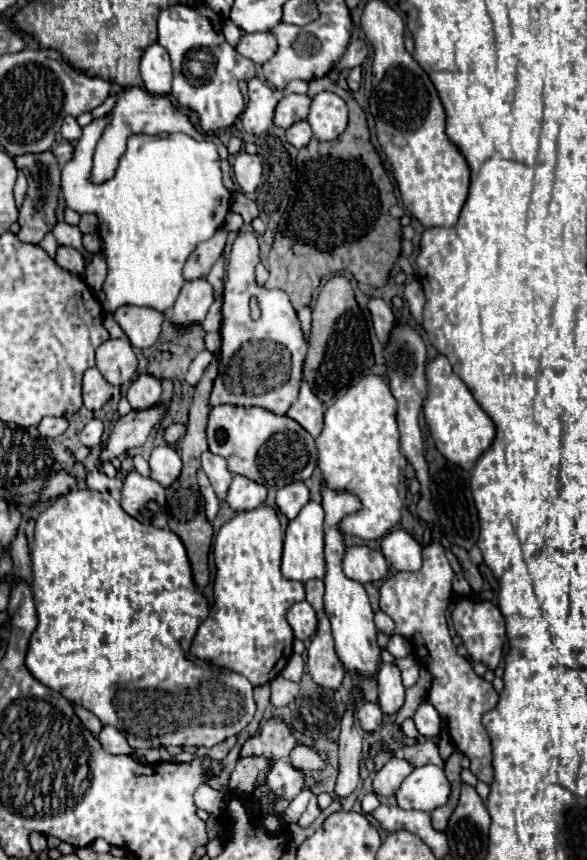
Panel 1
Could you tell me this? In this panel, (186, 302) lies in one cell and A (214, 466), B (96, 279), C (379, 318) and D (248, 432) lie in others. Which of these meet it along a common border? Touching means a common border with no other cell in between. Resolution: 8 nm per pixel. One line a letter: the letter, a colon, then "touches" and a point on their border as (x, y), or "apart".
A: apart
B: apart
C: apart
D: apart

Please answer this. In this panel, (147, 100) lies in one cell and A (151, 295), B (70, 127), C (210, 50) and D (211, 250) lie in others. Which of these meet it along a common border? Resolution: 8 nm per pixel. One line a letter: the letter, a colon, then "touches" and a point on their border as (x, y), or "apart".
A: touches (145, 134)
B: apart
C: touches (203, 130)
D: apart

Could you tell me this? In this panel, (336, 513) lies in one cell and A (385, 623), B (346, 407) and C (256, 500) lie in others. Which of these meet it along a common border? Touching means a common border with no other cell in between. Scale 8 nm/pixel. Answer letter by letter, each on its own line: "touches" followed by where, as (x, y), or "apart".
A: touches (374, 622)
B: touches (349, 513)
C: apart

